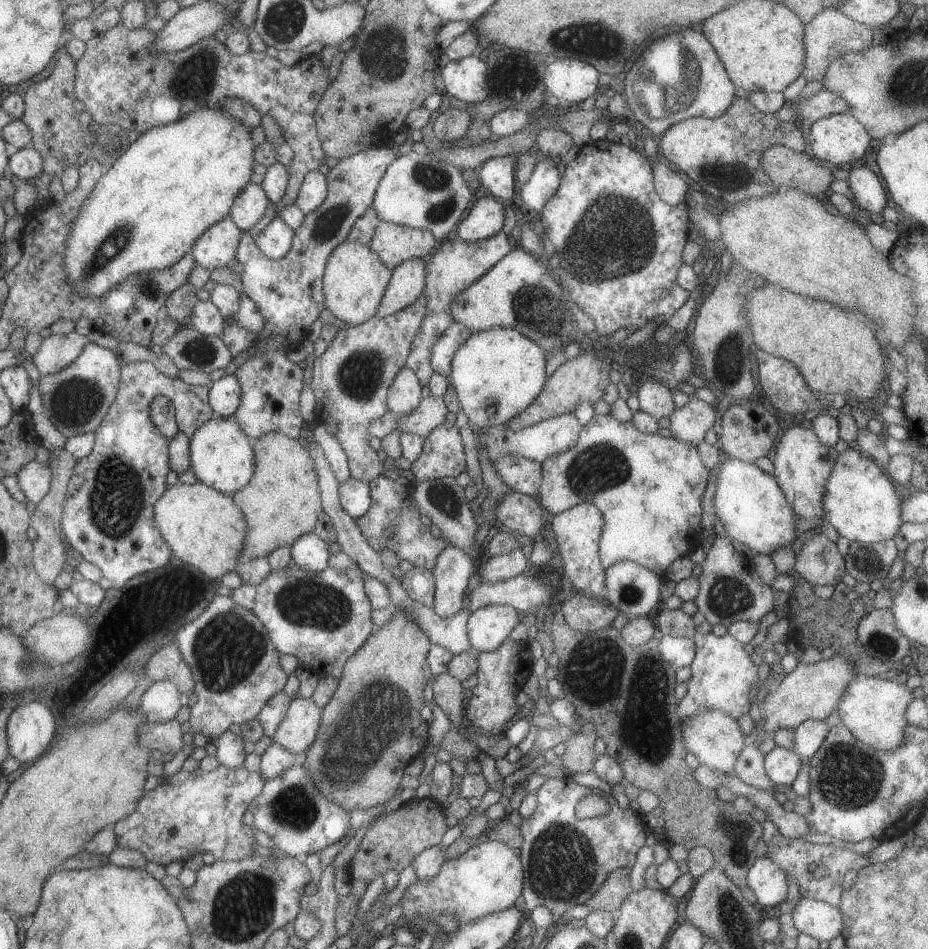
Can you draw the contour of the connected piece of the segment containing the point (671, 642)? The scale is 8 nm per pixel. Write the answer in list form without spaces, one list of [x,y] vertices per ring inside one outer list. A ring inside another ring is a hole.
[[[661,635],[658,637],[658,651],[674,670],[689,667],[695,654],[694,640],[689,637]]]

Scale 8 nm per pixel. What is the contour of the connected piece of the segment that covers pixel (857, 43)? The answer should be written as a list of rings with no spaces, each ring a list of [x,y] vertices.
[[[826,5],[806,25],[803,33],[804,59],[800,76],[806,82],[822,82],[827,67],[833,60],[848,52],[857,52],[871,47],[871,29],[863,23],[854,21],[839,9]]]

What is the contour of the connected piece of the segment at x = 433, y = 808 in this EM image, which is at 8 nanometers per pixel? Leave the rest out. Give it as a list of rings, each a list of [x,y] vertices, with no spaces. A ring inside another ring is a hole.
[[[412,798],[403,801],[397,809],[379,815],[366,831],[359,842],[353,857],[345,868],[352,882],[364,880],[368,885],[373,877],[384,875],[387,871],[401,872],[411,864],[412,860],[425,848],[439,845],[445,830],[443,807],[431,798]]]

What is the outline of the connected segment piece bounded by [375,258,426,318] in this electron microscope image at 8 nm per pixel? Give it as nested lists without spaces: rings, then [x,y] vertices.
[[[426,259],[404,260],[390,270],[391,276],[375,316],[386,317],[409,306],[424,289]]]

